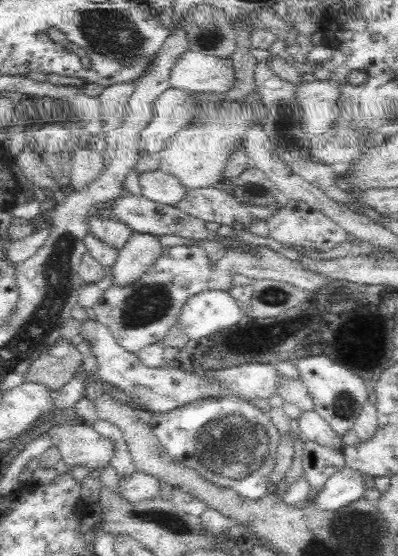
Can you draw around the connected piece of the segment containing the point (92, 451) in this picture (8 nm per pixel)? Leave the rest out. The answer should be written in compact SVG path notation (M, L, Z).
M80 422L64 423L53 426L47 435L53 446L57 446L63 461L71 466L85 466L89 471L103 470L109 466L115 443L101 436L93 426Z

